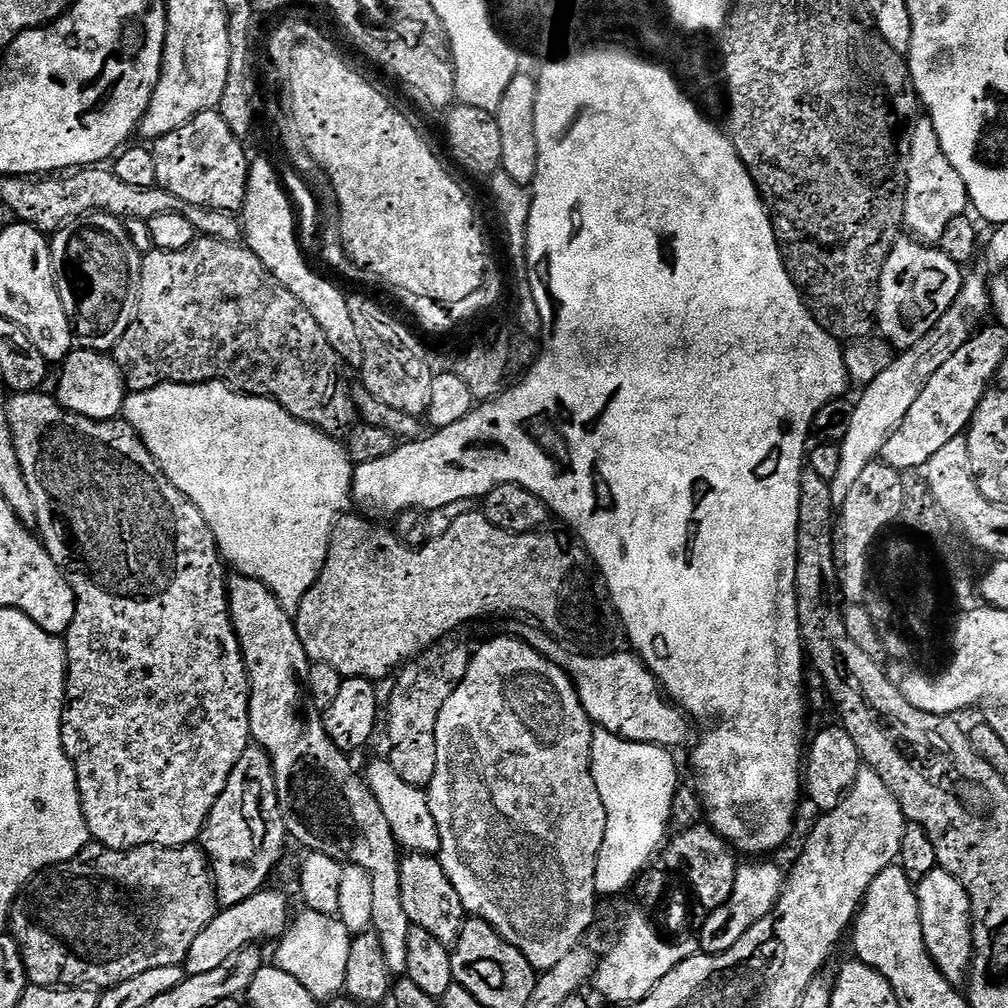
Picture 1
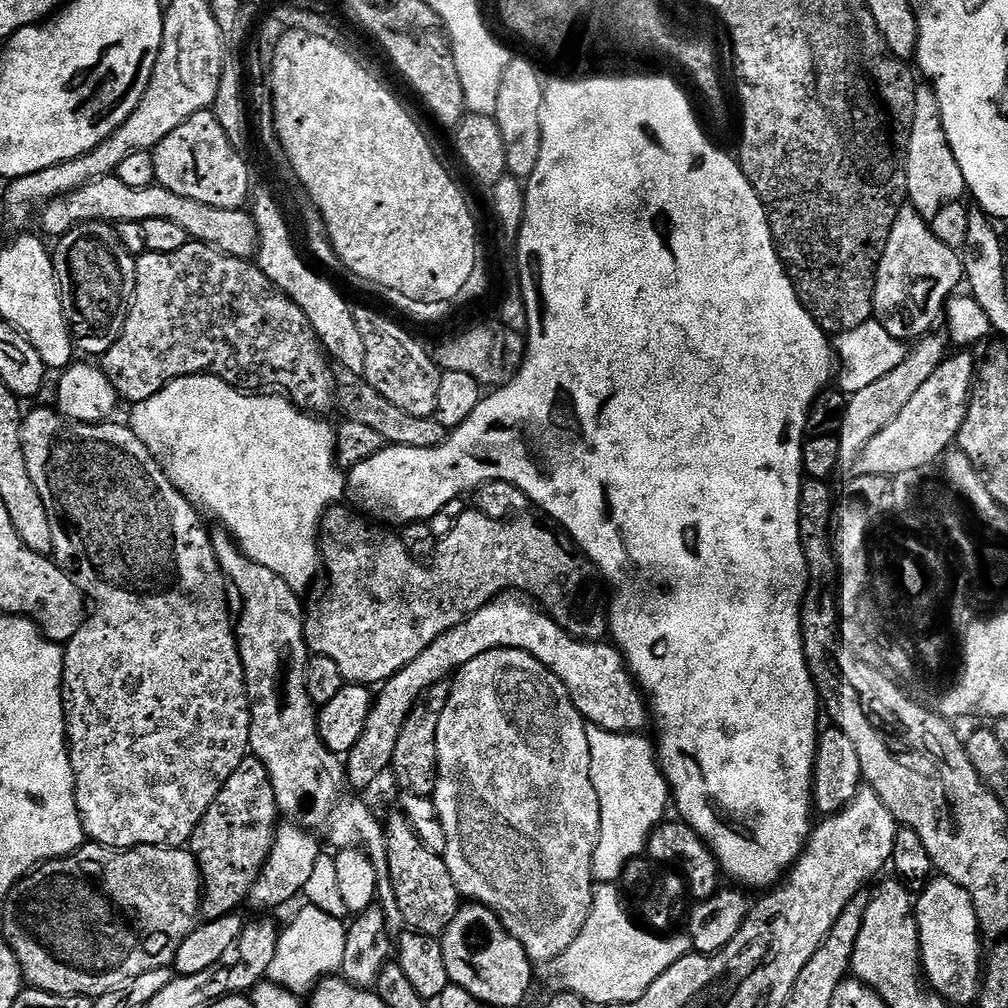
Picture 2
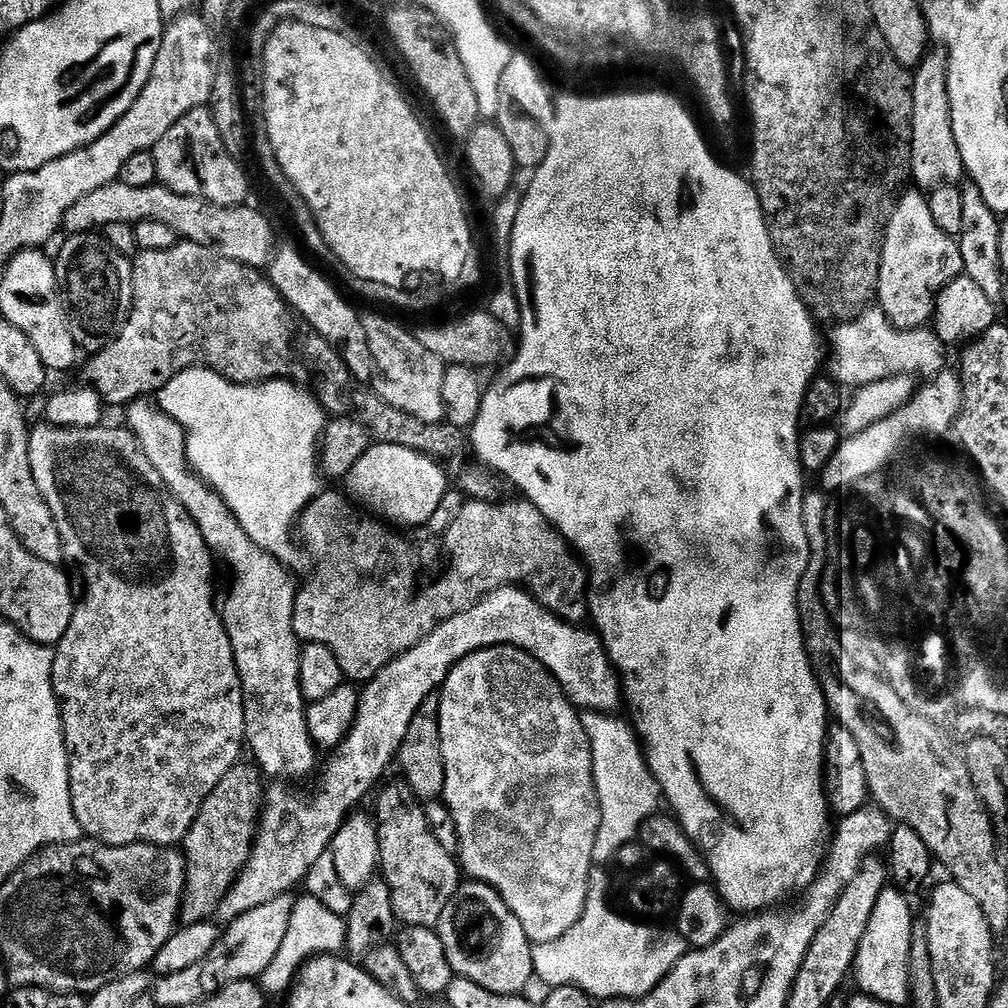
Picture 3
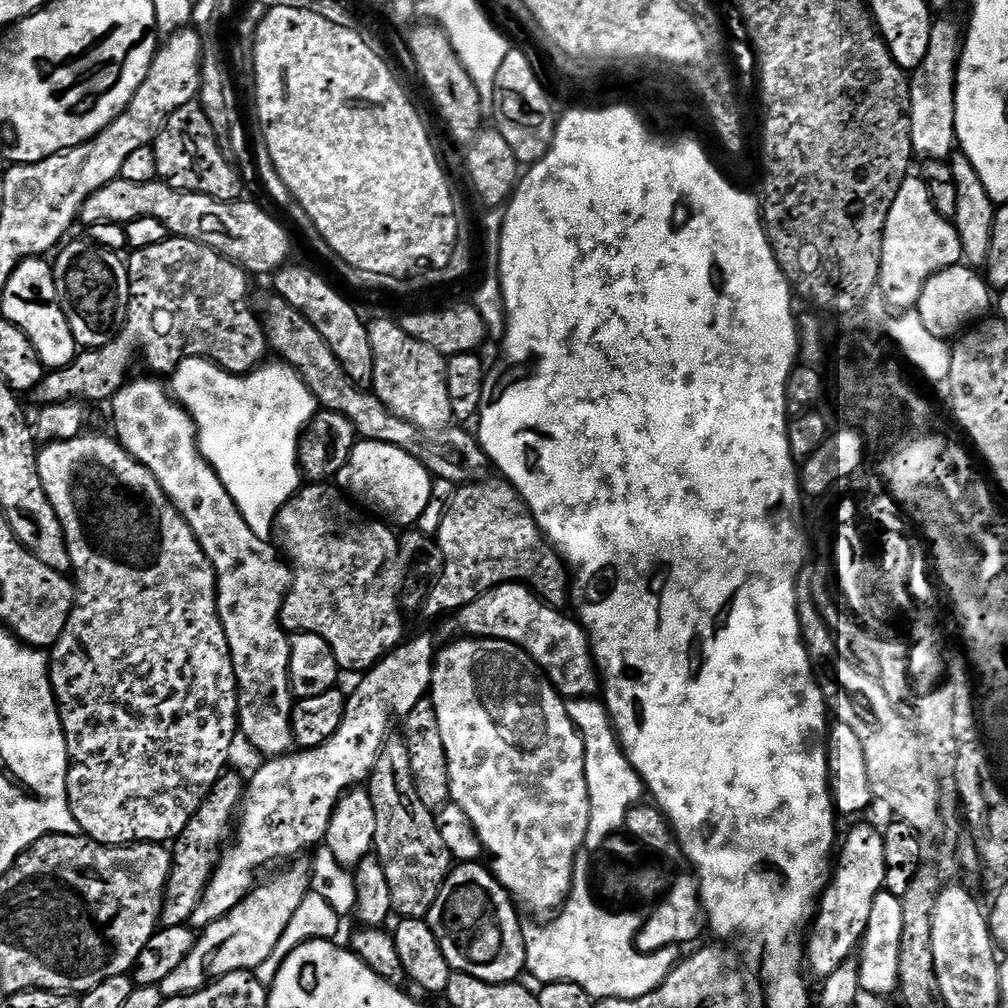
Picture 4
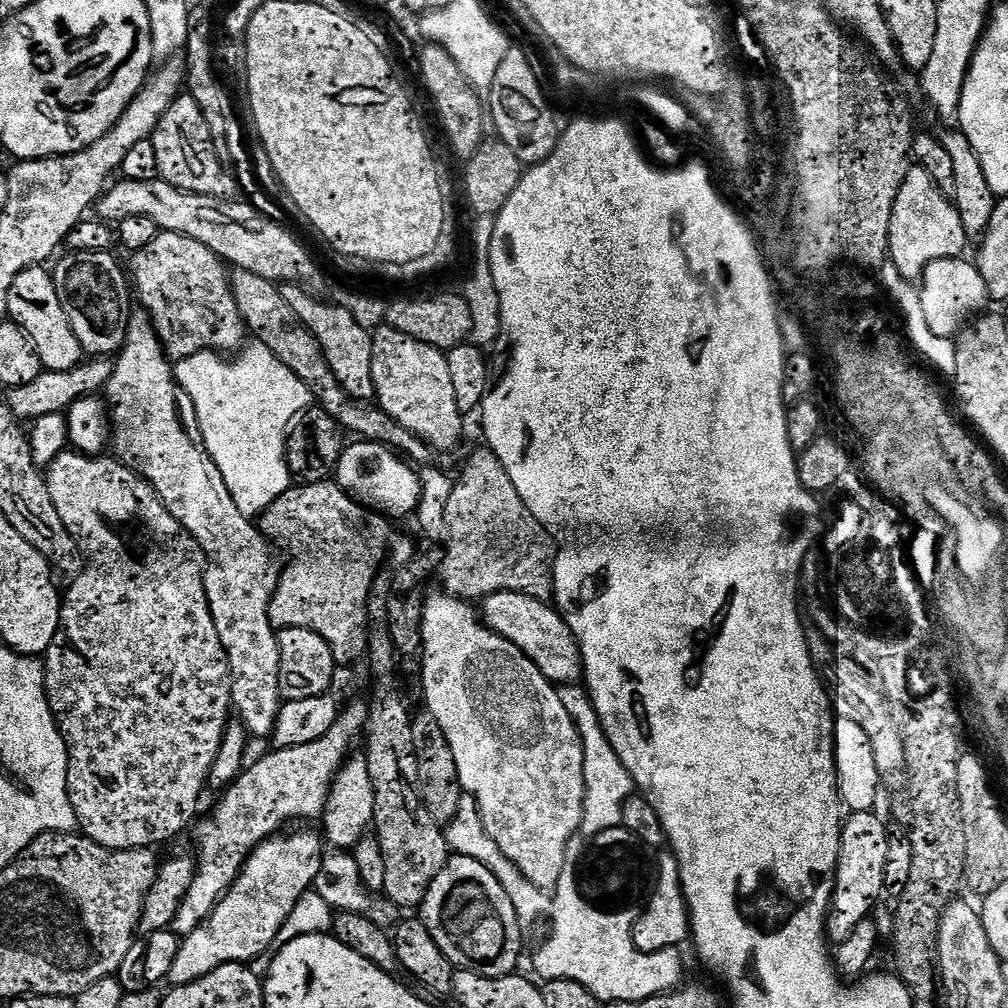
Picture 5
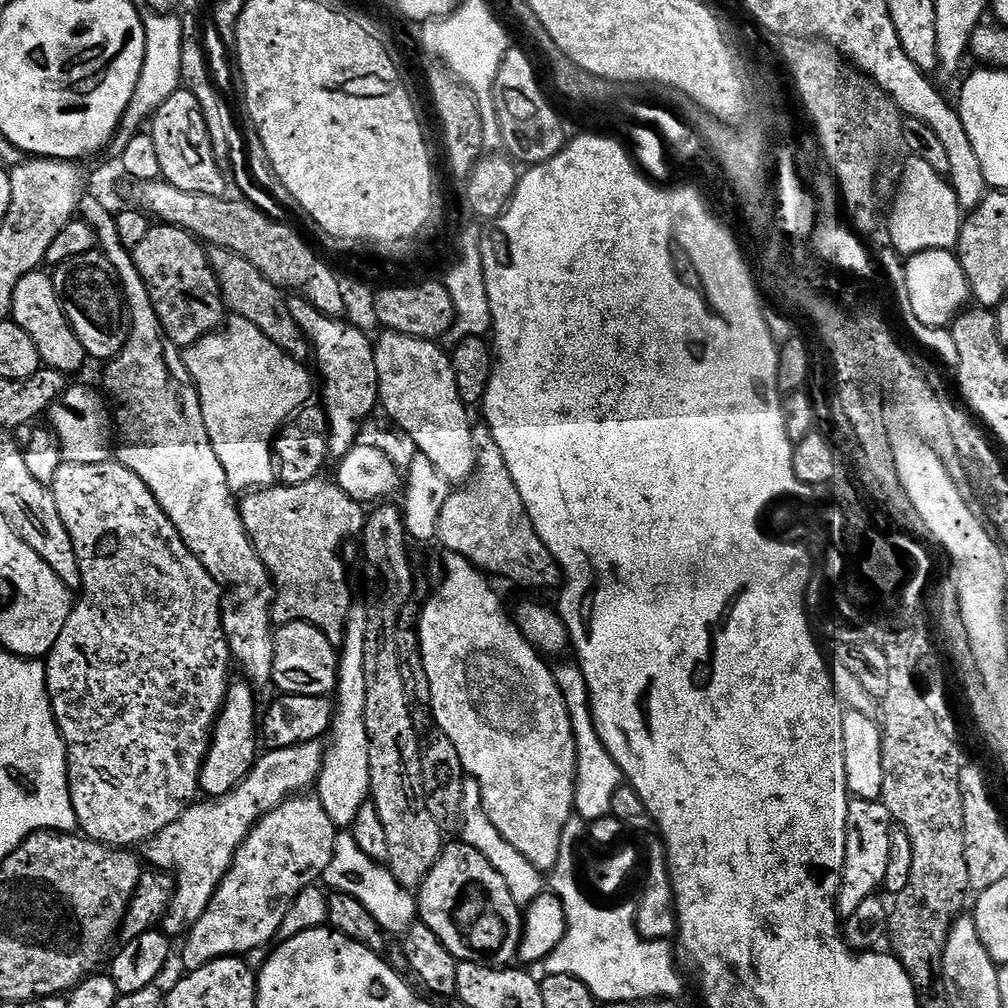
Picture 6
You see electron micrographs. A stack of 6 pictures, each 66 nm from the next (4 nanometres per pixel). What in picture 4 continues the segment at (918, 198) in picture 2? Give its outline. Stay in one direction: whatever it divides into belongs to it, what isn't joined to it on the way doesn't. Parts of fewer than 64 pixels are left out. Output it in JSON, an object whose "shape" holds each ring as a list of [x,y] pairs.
{"shape":[[[937,19],[932,26],[932,33],[930,34],[930,47],[926,49],[926,54],[919,57],[916,68],[916,73],[913,71],[910,76],[910,130],[912,131],[912,150],[917,157],[924,160],[936,159],[947,161],[953,155],[954,149],[957,147],[956,143],[956,67],[960,65],[960,49],[962,47],[962,28],[955,24],[952,20]]]}

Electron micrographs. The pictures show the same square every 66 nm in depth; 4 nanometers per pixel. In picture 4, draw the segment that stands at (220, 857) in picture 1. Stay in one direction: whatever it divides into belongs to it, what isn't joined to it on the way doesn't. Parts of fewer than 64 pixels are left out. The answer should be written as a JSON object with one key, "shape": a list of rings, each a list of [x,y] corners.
{"shape":[[[225,771],[218,778],[194,818],[190,818],[186,830],[182,830],[182,834],[171,845],[172,869],[168,891],[164,893],[164,908],[160,912],[160,928],[183,928],[191,921],[194,910],[202,902],[202,894],[220,862],[220,854],[233,835],[234,821],[237,819],[240,803],[244,800],[246,780],[232,771]]]}

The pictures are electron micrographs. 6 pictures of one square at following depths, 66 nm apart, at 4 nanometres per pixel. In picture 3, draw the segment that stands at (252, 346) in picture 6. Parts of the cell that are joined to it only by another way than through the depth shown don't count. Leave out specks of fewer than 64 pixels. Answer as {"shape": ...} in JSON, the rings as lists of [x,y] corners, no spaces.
{"shape":[[[187,368],[182,374],[178,374],[168,383],[165,388],[161,388],[158,393],[158,403],[160,411],[165,412],[170,418],[174,418],[174,422],[178,422],[184,431],[184,441],[186,442],[186,459],[188,467],[208,485],[212,491],[217,492],[219,496],[226,502],[226,506],[230,506],[230,510],[234,514],[234,518],[238,518],[238,522],[242,526],[242,530],[246,530],[246,534],[250,534],[250,538],[258,545],[263,552],[270,554],[279,564],[284,565],[289,570],[297,570],[296,568],[307,569],[310,564],[309,557],[306,555],[305,549],[298,546],[294,539],[294,529],[297,527],[300,514],[304,511],[304,507],[319,496],[322,491],[322,473],[318,463],[318,445],[324,435],[324,426],[326,423],[326,413],[320,407],[320,401],[315,395],[300,396],[299,383],[287,380],[267,380],[264,384],[231,384],[229,380],[218,375],[217,372],[211,372],[209,368]]]}

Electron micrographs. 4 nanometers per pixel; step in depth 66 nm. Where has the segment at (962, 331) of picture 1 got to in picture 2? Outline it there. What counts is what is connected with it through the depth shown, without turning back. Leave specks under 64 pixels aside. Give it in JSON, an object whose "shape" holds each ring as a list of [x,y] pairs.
{"shape":[[[929,334],[915,341],[900,366],[895,367],[884,378],[879,378],[878,382],[873,382],[864,390],[858,390],[850,396],[846,418],[838,433],[841,465],[855,465],[860,452],[870,442],[870,438],[874,438],[874,434],[890,426],[890,422],[898,418],[902,406],[906,406],[906,402],[910,402],[910,398],[914,398],[915,392],[925,384],[926,378],[930,378],[930,374],[934,374],[934,370],[940,368],[940,363],[946,359],[946,353],[949,351],[947,348],[950,348],[950,344],[944,336],[945,341],[936,335]]]}

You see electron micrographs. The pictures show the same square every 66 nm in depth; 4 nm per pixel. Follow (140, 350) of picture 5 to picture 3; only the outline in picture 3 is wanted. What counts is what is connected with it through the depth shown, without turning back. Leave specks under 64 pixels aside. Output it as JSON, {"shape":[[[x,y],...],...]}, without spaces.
{"shape":[[[148,398],[132,401],[127,405],[128,421],[126,427],[133,438],[138,442],[142,454],[150,458],[150,466],[158,470],[162,482],[168,487],[168,493],[181,504],[194,518],[198,530],[202,530],[202,538],[208,543],[209,548],[217,557],[220,556],[228,563],[232,571],[232,589],[228,592],[224,604],[222,600],[222,615],[224,618],[224,629],[230,638],[230,646],[234,650],[234,662],[240,675],[240,685],[244,691],[244,738],[247,751],[256,755],[255,763],[265,777],[279,778],[284,782],[296,780],[299,776],[308,776],[312,771],[315,773],[316,755],[318,749],[310,738],[310,730],[306,726],[306,701],[302,694],[302,686],[298,678],[300,669],[300,649],[302,641],[294,634],[292,619],[294,618],[294,602],[298,591],[297,585],[292,585],[293,573],[284,565],[266,554],[253,542],[250,534],[242,530],[238,518],[226,506],[226,502],[212,491],[191,468],[188,467],[186,459],[186,442],[184,431],[174,418],[160,411],[159,403]]]}

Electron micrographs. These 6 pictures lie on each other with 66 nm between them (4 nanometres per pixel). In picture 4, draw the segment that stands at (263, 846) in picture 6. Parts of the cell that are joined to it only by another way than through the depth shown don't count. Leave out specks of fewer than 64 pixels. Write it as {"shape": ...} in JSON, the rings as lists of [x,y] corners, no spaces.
{"shape":[[[296,858],[287,865],[288,868],[285,872],[280,872],[277,876],[272,876],[267,880],[267,878],[261,879],[257,883],[256,887],[253,888],[250,895],[246,898],[242,898],[242,902],[238,906],[234,906],[234,910],[230,910],[230,914],[226,914],[226,918],[218,918],[218,922],[214,922],[210,926],[206,926],[196,937],[196,945],[190,950],[190,954],[186,954],[186,958],[182,962],[182,966],[178,966],[178,970],[174,970],[174,974],[166,974],[166,978],[162,978],[162,982],[158,985],[160,992],[163,996],[189,996],[194,994],[198,990],[202,990],[207,986],[207,984],[212,984],[219,976],[225,976],[226,974],[234,974],[235,972],[252,972],[253,969],[262,965],[262,962],[266,958],[270,957],[273,953],[275,946],[278,944],[278,940],[282,938],[282,934],[285,933],[286,928],[290,925],[290,920],[293,918],[294,914],[298,911],[298,906],[302,905],[302,900],[306,898],[308,892],[312,891],[312,865],[307,859]]]}

